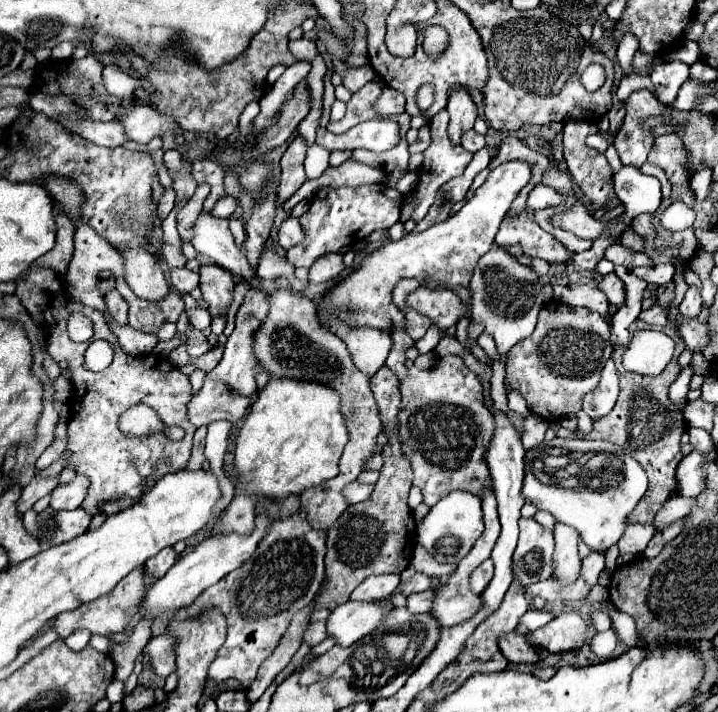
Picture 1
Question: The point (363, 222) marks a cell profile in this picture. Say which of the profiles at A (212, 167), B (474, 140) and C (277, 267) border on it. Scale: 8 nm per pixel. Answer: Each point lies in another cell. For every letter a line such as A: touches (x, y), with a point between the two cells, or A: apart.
A: apart
B: apart
C: touches (289, 261)

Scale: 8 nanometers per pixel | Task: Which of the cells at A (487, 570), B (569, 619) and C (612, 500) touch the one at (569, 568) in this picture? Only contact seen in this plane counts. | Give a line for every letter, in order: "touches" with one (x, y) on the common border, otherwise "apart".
A: apart
B: apart
C: touches (570, 527)

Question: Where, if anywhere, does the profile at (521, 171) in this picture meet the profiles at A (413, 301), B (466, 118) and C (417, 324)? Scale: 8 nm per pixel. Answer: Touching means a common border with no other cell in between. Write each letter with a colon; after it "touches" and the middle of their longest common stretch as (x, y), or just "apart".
A: touches (433, 288)
B: apart
C: touches (405, 319)

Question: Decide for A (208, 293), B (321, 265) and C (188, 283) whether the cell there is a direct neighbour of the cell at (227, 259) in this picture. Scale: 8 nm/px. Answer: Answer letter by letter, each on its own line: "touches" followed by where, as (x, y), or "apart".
A: touches (226, 269)
B: apart
C: apart

